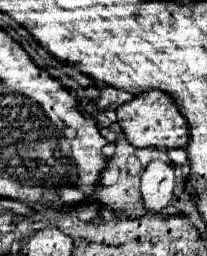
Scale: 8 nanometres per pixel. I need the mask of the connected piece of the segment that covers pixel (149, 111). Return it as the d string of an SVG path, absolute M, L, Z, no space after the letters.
M145 91L133 101L117 109L117 123L121 125L127 141L135 147L157 147L157 149L179 149L189 143L189 127L185 117L179 113L175 101L163 91Z

